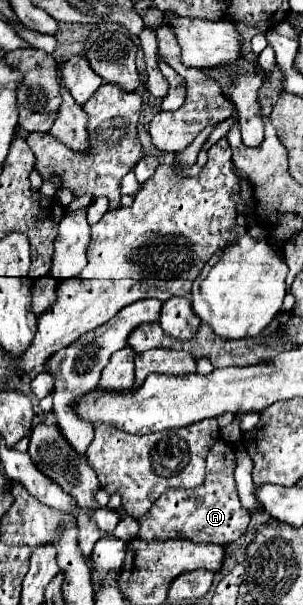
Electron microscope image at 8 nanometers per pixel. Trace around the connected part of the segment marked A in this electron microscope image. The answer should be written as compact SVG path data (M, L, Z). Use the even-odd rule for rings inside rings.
M218 442L208 454L206 466L206 480L202 486L192 490L168 490L162 494L148 510L140 522L140 530L136 534L138 540L172 540L184 538L192 542L206 542L206 544L230 544L238 540L250 524L250 512L242 508L236 492L234 482L234 452L224 442Z

